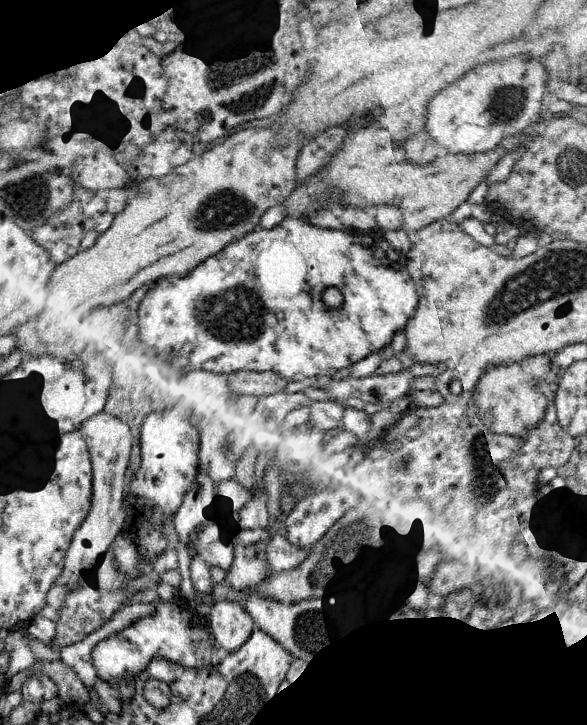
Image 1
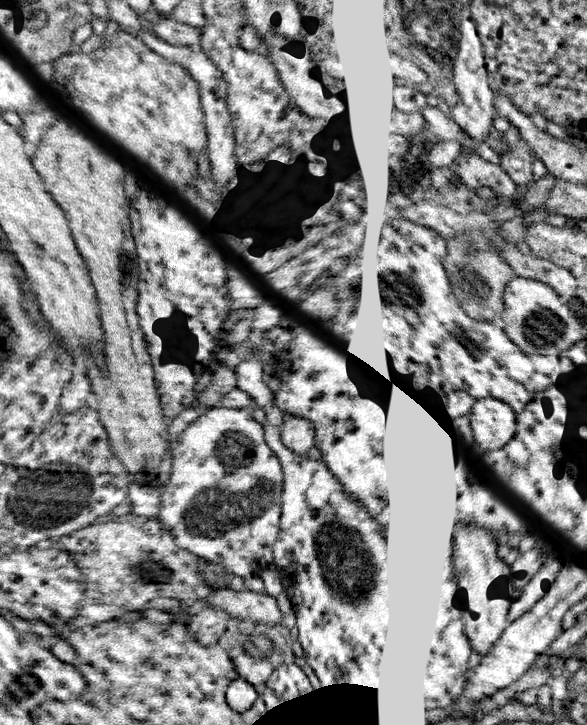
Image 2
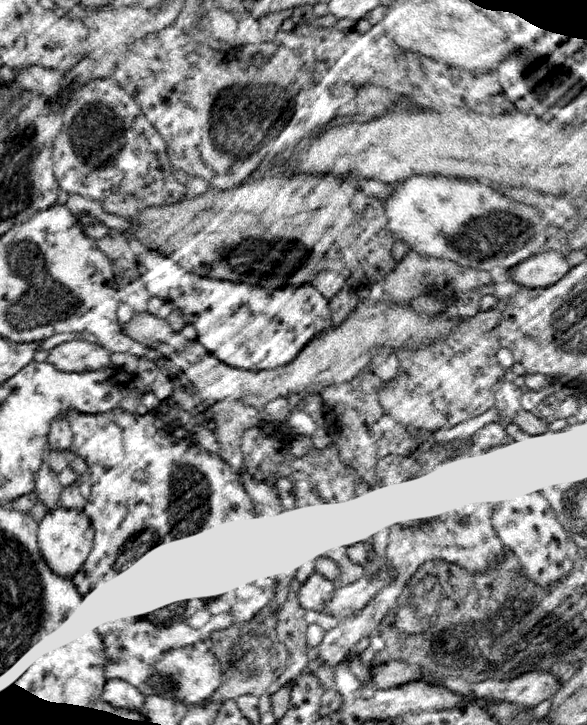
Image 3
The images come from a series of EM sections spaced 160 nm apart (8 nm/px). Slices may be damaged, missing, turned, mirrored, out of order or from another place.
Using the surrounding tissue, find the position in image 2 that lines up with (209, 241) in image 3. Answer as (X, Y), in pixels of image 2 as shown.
(122, 349)

